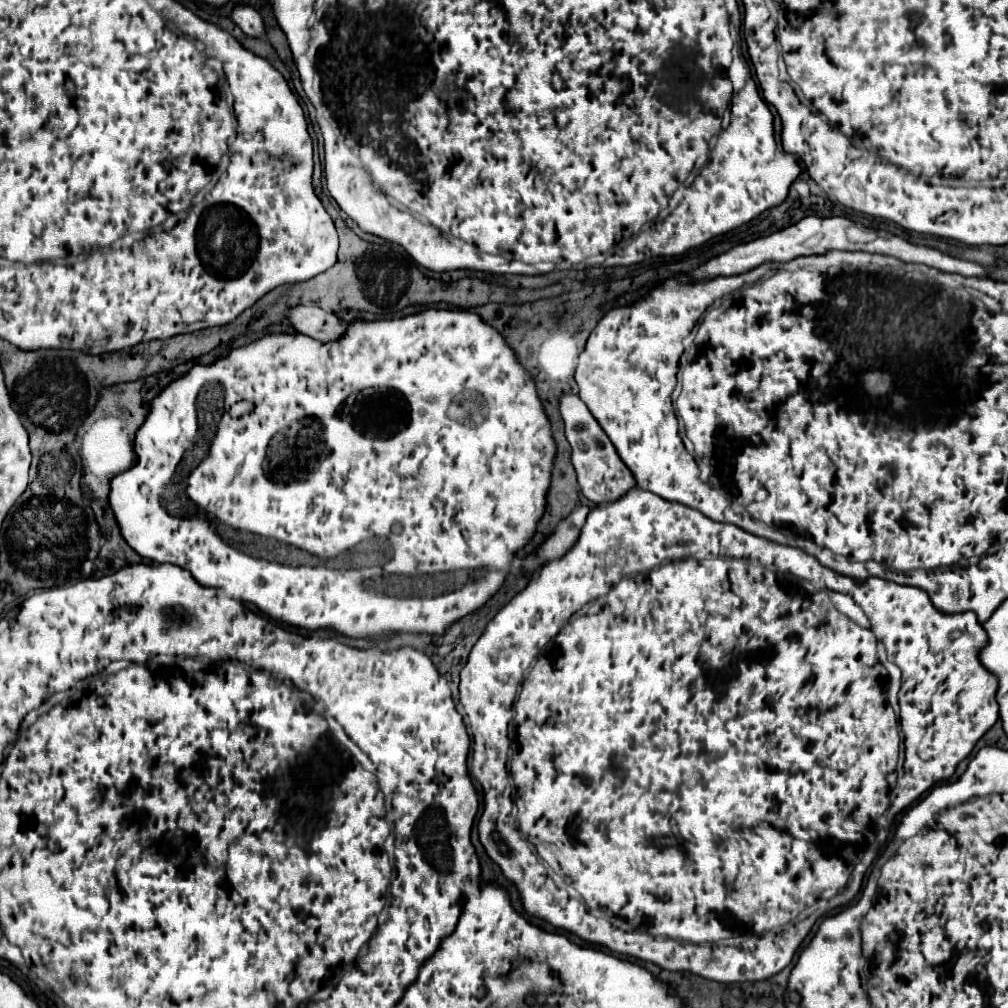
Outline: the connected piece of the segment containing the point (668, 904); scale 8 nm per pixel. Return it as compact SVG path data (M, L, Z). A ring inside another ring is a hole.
M634 488L634 490L630 490L626 496L622 496L622 498L616 500L616 502L610 502L610 504L602 504L602 506L592 508L592 512L590 512L588 518L586 518L586 524L584 524L584 528L582 528L582 532L580 532L576 544L568 550L568 554L564 554L564 556L560 556L560 558L556 558L556 560L544 564L542 570L528 582L528 586L526 586L520 594L516 594L516 596L512 598L512 602L508 602L508 604L494 616L494 620L486 626L484 634L480 636L480 640L474 644L468 662L466 662L466 666L462 668L462 672L460 672L459 701L460 704L464 706L464 712L467 716L466 729L471 738L472 762L470 774L480 782L480 786L482 786L482 790L484 790L484 812L482 812L480 822L478 822L480 842L482 842L482 846L486 848L486 854L502 868L502 874L518 888L520 902L522 902L524 910L526 910L530 916L540 918L540 920L552 924L554 928L568 930L568 932L576 934L578 938L582 938L582 940L588 942L588 944L600 944L600 946L610 948L612 952L628 954L628 956L634 956L634 958L640 958L640 960L658 964L660 968L672 970L672 972L692 972L692 974L698 974L698 976L702 976L702 978L716 980L716 982L724 982L724 984L730 984L730 982L758 982L758 980L766 980L766 978L778 974L780 970L784 970L784 968L792 962L792 958L794 958L798 946L800 946L802 940L808 936L808 932L812 930L812 926L814 926L814 922L816 922L818 918L822 918L826 912L830 912L830 910L834 910L834 908L840 908L840 906L850 904L850 902L856 898L856 894L860 893L864 874L866 874L866 870L869 870L872 866L878 853L877 851L870 849L863 855L858 866L856 866L856 862L858 862L858 854L862 852L862 848L864 848L866 844L874 842L874 838L876 838L876 820L888 810L888 814L884 814L884 824L882 824L884 834L888 834L888 830L890 830L894 818L896 818L902 810L906 810L912 802L916 802L916 800L918 800L926 790L930 790L934 784L938 784L938 782L950 778L950 776L954 774L954 770L956 770L956 764L958 764L960 760L964 760L964 758L970 754L970 750L974 748L974 744L976 744L976 742L994 726L994 722L998 720L998 702L996 702L998 678L996 678L992 672L988 672L988 670L980 664L980 658L978 658L978 656L980 656L980 650L986 646L986 640L988 640L988 636L986 636L984 628L978 624L976 614L972 614L972 612L964 612L964 614L944 614L944 612L940 612L940 610L936 610L936 608L932 606L928 594L926 594L924 590L920 590L920 588L914 588L914 586L900 586L900 584L894 584L894 582L888 582L888 580L880 580L880 578L868 578L864 584L856 584L852 578L834 574L830 568L824 568L816 558L812 558L810 554L806 554L806 552L800 550L800 548L780 546L780 544L768 542L768 540L764 540L764 538L758 538L758 536L754 536L754 534L750 534L750 532L746 532L746 530L734 526L734 524L710 520L710 518L704 516L702 512L696 512L694 508L688 508L688 506L684 506L684 504L680 504L680 502L668 502L668 500L664 500L664 498L660 498L660 496L652 494L652 492L648 492L648 490ZM532 658L536 658L536 664L530 668L530 674L528 674L526 680L522 682L522 674L524 674L524 670L530 666ZM518 684L522 684L522 692L520 692L520 698L518 698L518 702L516 702L516 706L514 706L514 712L512 712L512 702L514 702L514 694L516 694L516 690L518 690ZM894 712L896 715L899 714L898 721L901 734L904 738L905 756L903 764L904 774L902 777L898 778L897 784L896 766L898 766L898 752L900 752L900 734L898 734L898 724L896 724ZM510 718L512 718L514 724L516 724L516 740L514 740L512 754L510 754L510 760L508 760L506 752L508 752L508 746L510 746L510 742L508 742L508 722L510 722ZM508 772L510 772L510 776L512 776L512 780L514 780L514 786L516 786L516 796L518 796L516 800L520 800L520 808L518 808L518 822L520 822L520 826L514 826L514 824L510 822L510 818L512 818L512 816L510 816L510 810L512 810L512 788L508 786ZM550 870L552 870L554 874L558 874L558 876L564 880L564 884L572 886L572 888L578 892L578 894L576 894L578 898L584 898L584 902L588 902L588 910L584 910L584 906L570 904L570 892L556 886L556 882L552 880ZM732 936L744 936L744 942L742 942L740 946L718 946L718 944L714 944L714 942L718 942L718 940L732 938Z

